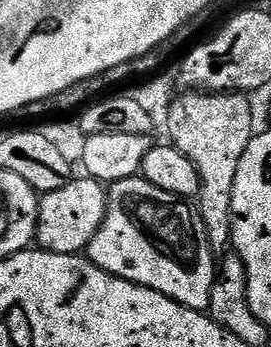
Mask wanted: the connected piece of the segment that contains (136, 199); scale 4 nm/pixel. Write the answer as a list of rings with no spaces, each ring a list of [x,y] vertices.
[[[141,175],[113,182],[108,189],[104,223],[90,240],[90,262],[114,277],[160,291],[184,307],[209,310],[216,254],[210,248],[202,218],[186,205],[183,198],[152,187]]]

